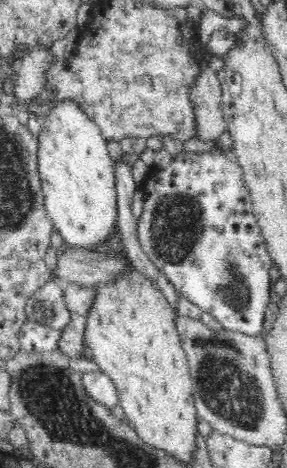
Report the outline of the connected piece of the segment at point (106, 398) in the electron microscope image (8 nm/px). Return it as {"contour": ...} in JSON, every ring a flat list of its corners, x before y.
{"contour":[[99,367,81,374,81,382,86,395,92,401,101,403,108,409,120,407,120,394,114,380]]}

